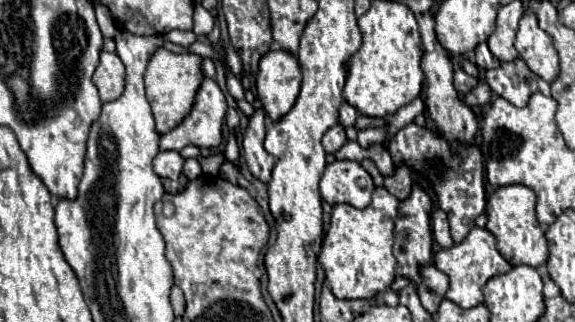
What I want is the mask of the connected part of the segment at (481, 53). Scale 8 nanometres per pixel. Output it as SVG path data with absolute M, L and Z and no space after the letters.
M479 43L477 49L475 49L475 63L481 71L485 69L493 69L493 67L499 67L499 59L493 57L493 53L489 51L487 43Z

